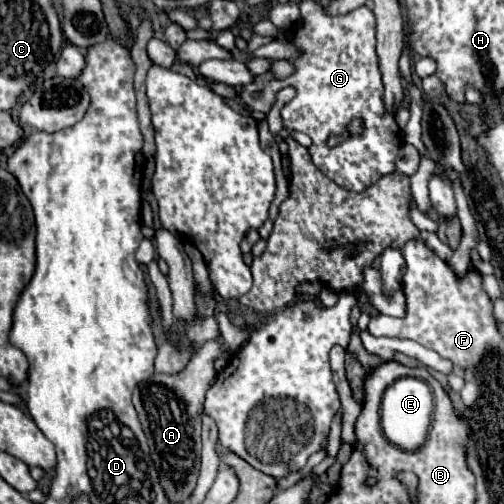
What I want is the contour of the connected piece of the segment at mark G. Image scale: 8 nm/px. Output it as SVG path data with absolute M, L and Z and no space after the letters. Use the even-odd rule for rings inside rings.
M301 1L299 3L303 21L291 35L291 43L301 51L301 55L291 61L293 75L285 79L275 79L275 75L263 73L253 83L245 85L239 91L241 103L253 111L269 113L275 103L275 93L283 85L293 85L297 95L281 109L283 125L293 131L303 131L311 137L313 149L323 151L323 159L313 159L313 163L337 185L349 191L361 191L383 175L395 171L395 157L401 145L401 137L397 137L399 127L395 119L383 107L383 83L377 67L375 53L375 17L369 7L357 7L345 15L329 17L323 13L319 3ZM261 89L263 95L259 99L253 93ZM353 117L363 117L365 131L361 137L349 137L335 149L325 145L327 137L333 133L341 133Z

